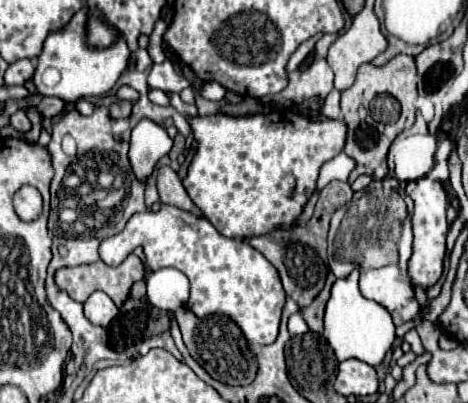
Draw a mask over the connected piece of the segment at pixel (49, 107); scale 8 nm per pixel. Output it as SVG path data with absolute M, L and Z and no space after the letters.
M42 98L42 102L36 106L38 112L42 112L44 116L58 116L64 112L66 104L60 98Z

